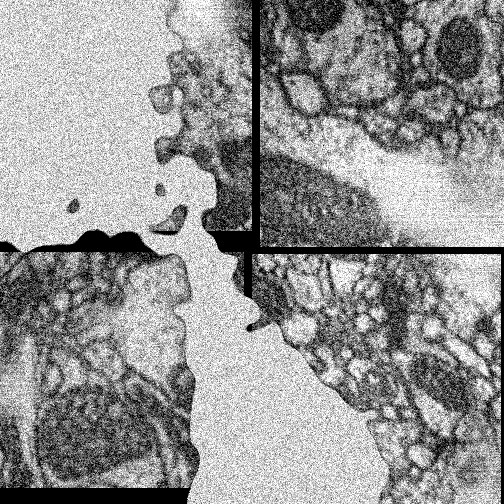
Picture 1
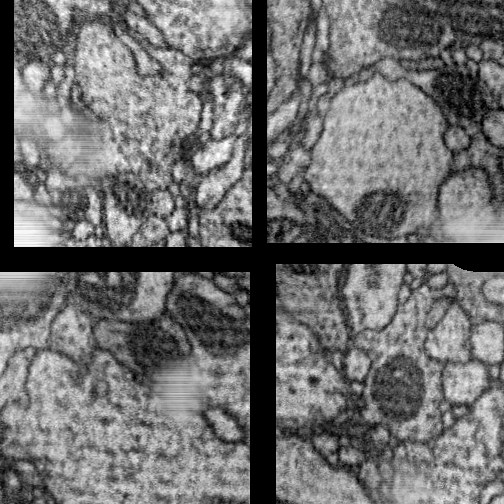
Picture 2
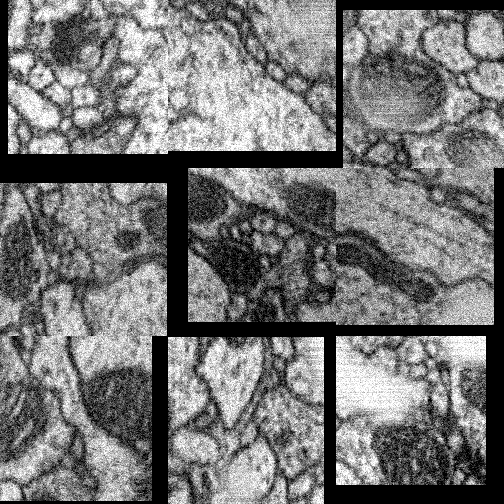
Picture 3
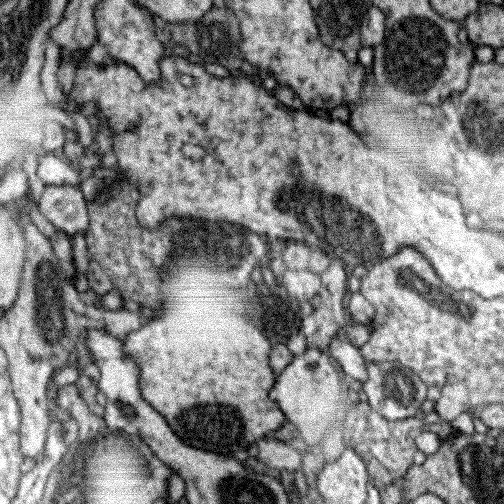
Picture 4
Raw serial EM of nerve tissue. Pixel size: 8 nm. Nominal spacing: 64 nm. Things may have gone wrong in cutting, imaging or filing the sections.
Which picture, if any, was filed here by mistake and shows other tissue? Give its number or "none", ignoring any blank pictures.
none

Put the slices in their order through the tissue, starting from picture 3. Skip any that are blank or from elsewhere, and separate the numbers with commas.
3, 4, 2, 1

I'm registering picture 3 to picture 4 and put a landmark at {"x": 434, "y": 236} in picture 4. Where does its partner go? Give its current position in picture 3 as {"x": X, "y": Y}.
{"x": 390, "y": 214}

